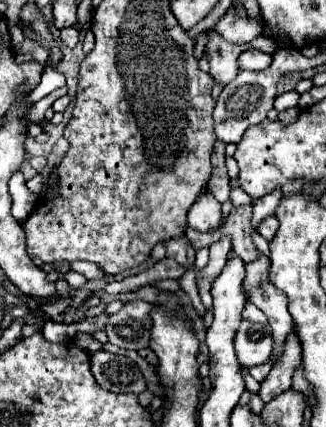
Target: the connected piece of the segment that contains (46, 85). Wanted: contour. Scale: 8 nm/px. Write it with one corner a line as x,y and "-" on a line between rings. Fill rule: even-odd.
46,67
42,73
39,85
30,93
28,101
36,103
45,95
66,85
65,76
54,67

